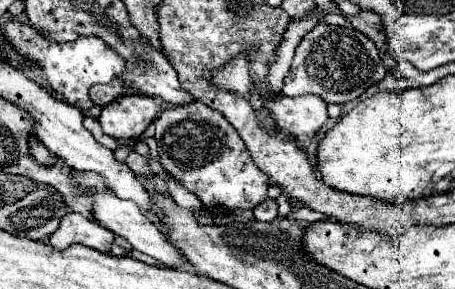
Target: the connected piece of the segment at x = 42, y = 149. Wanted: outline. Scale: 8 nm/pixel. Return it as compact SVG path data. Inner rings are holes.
M35 135L29 137L29 153L31 153L31 157L37 161L37 165L43 165L43 167L55 165L55 163L59 161L59 157L55 157L53 153L49 153L47 147L45 147Z

